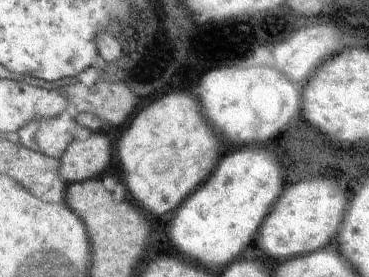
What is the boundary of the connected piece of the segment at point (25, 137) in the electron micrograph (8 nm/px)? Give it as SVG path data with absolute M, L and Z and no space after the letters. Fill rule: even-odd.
M66 112L52 121L40 119L28 123L19 134L26 147L61 159L69 145L77 139L76 133L80 131L80 127L77 118Z

